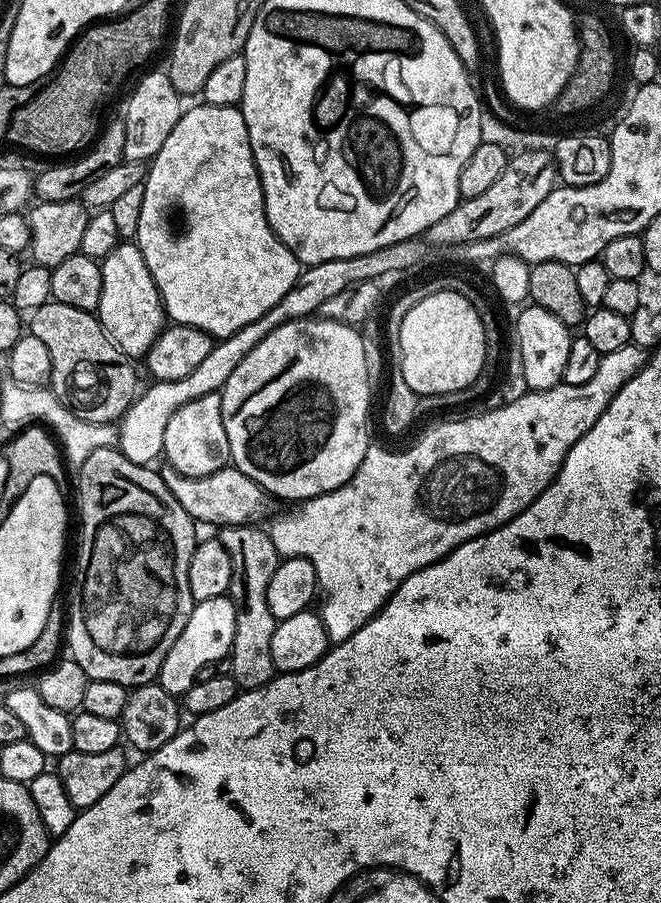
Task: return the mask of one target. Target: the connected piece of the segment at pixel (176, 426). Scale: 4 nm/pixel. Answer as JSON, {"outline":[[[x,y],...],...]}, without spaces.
{"outline":[[[220,393],[202,394],[200,398],[186,402],[186,406],[178,406],[170,422],[166,422],[162,446],[167,467],[178,470],[178,474],[186,478],[204,478],[229,467],[232,459],[230,438],[226,438],[226,426],[222,422]]]}

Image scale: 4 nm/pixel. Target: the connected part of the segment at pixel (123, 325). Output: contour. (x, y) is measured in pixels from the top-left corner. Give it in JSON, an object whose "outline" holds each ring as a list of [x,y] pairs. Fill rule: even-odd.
{"outline":[[[121,242],[111,248],[100,261],[102,298],[98,298],[95,317],[104,333],[129,358],[147,357],[150,346],[164,331],[166,317],[164,303],[154,286],[154,278],[142,258],[142,250],[135,242]]]}

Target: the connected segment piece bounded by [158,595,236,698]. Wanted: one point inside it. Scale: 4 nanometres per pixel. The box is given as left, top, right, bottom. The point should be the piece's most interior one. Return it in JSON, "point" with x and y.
{"point":[208,635]}

